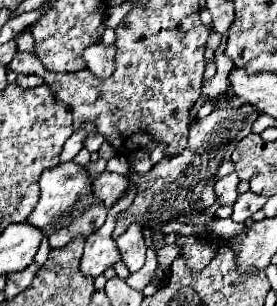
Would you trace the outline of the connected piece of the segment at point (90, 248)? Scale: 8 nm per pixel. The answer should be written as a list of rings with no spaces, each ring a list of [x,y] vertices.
[[[129,181],[127,191],[113,203],[113,207],[107,213],[107,221],[103,223],[101,229],[97,229],[93,235],[87,237],[85,241],[85,253],[81,257],[81,269],[83,273],[97,277],[101,275],[107,267],[111,267],[115,261],[119,261],[119,249],[115,245],[115,241],[111,239],[111,233],[115,229],[115,221],[119,217],[121,211],[125,211],[127,207],[131,207],[133,199],[137,195],[137,187],[133,181]]]

